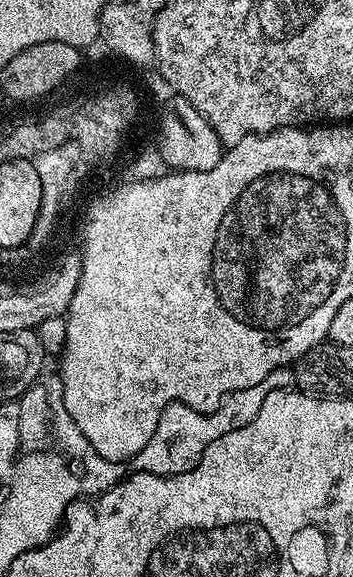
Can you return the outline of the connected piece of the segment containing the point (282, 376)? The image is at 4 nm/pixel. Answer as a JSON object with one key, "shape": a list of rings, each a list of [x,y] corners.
{"shape":[[[290,368],[278,369],[273,371],[273,375],[261,379],[261,383],[232,393],[213,413],[198,413],[188,405],[167,405],[157,423],[157,431],[153,431],[153,439],[149,439],[145,450],[146,472],[174,475],[194,469],[209,443],[221,439],[221,435],[231,433],[234,429],[245,427],[254,419],[257,411],[261,411],[261,403],[265,403],[265,395],[274,389],[289,389],[294,385],[294,372]]]}

